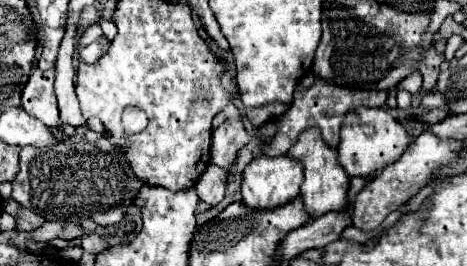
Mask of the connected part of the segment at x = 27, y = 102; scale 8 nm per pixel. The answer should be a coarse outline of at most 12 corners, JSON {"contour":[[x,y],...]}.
{"contour":[[32,68],[22,108],[46,126],[72,136],[58,118],[56,70]]}

